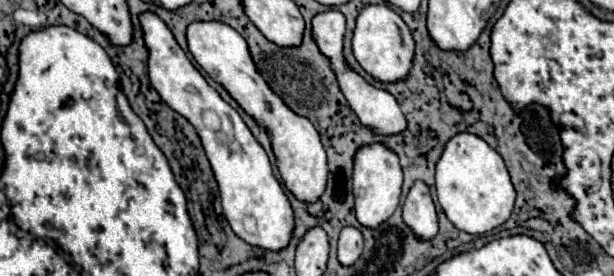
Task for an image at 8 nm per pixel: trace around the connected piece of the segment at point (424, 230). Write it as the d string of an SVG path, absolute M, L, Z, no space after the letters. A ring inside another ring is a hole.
M420 181L412 185L402 207L402 219L422 241L432 241L438 235L438 215L428 185Z

